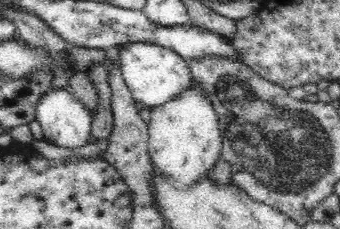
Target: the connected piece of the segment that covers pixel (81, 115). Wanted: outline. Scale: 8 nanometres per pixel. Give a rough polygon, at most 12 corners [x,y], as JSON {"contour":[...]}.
{"contour":[[65,89],[43,94],[35,117],[47,143],[88,144],[93,115]]}

